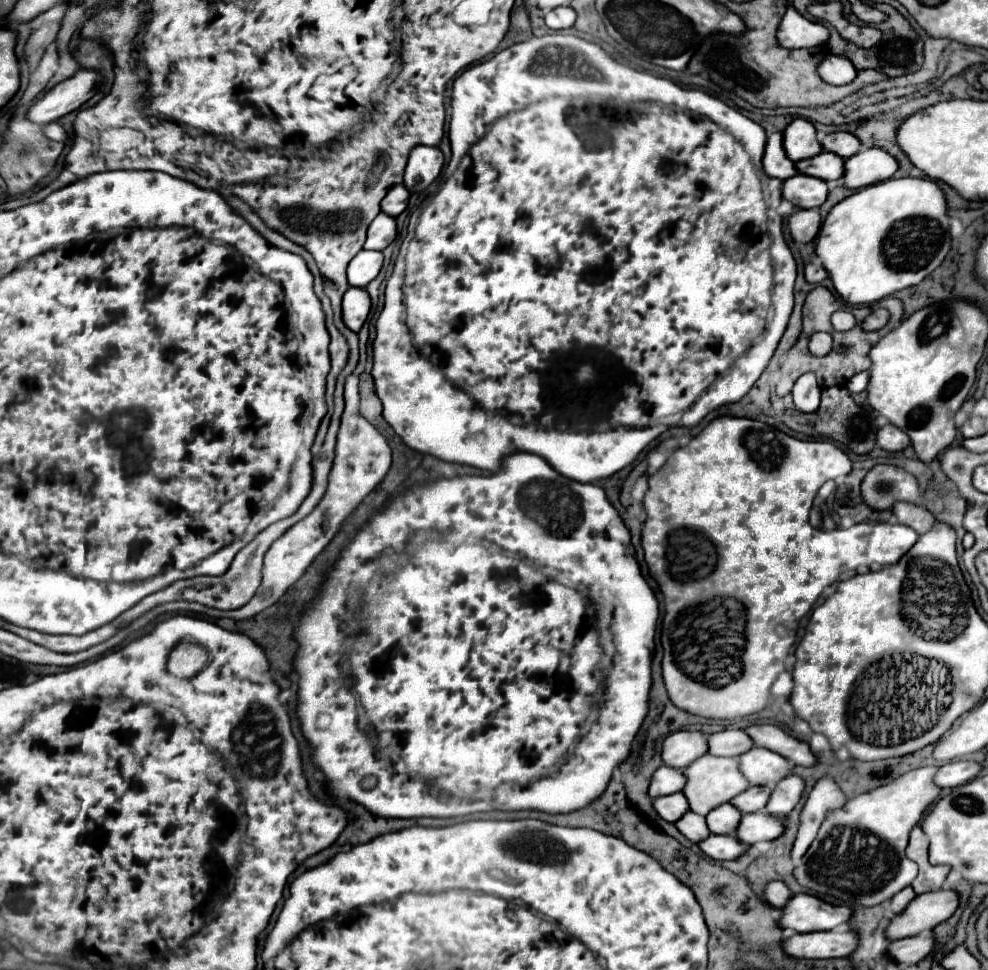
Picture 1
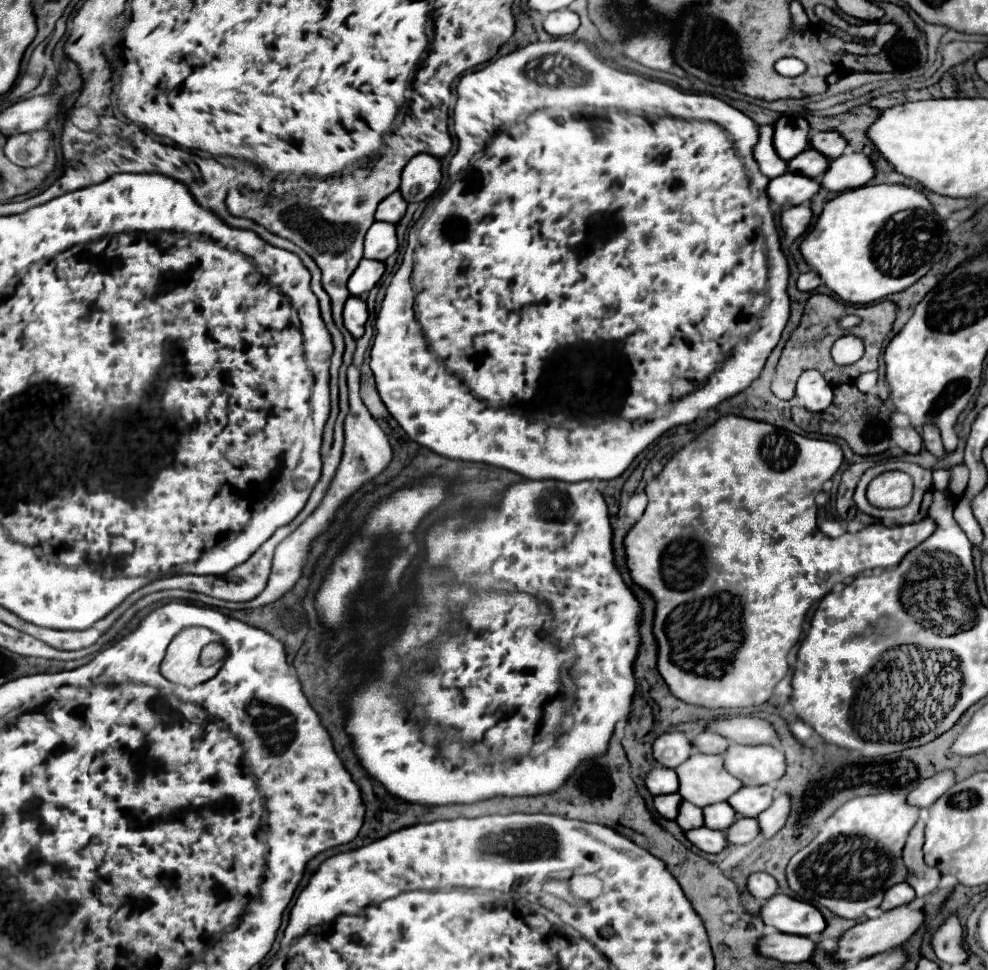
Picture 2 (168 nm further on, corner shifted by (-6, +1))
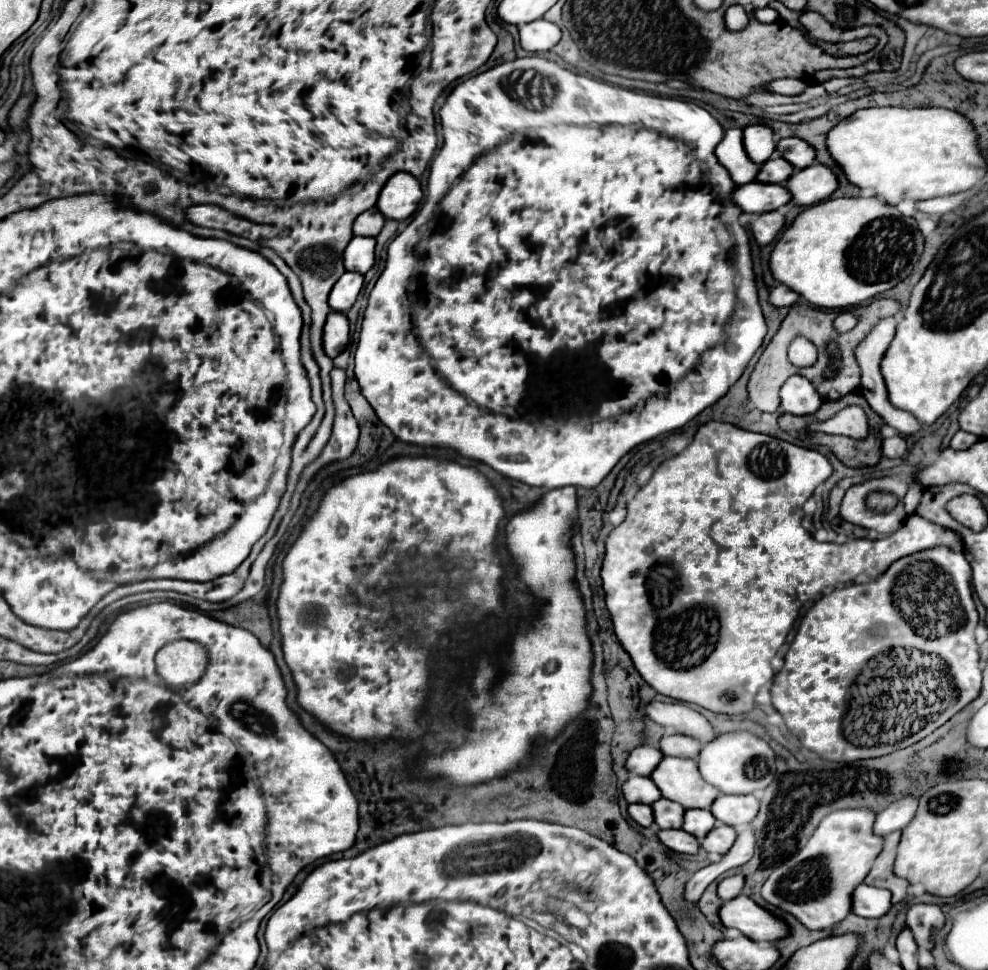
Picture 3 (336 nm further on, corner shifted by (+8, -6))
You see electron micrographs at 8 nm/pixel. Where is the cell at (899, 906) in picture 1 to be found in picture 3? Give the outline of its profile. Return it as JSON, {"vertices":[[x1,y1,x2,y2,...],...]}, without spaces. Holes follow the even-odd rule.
{"vertices":[[860,884,852,892,852,912,862,918,880,918,892,908,890,892,884,888,874,888]]}

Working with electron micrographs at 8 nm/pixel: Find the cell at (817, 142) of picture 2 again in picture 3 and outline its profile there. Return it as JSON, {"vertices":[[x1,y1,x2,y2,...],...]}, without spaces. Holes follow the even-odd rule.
{"vertices":[[782,138,776,142,776,154,788,160,794,168,806,168,814,164,814,150,800,138]]}

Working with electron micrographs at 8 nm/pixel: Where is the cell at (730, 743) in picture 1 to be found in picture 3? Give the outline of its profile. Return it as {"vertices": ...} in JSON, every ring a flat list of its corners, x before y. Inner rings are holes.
{"vertices":[[672,734,660,738,660,752,664,756,678,756,678,758,696,758,702,744,686,734]]}

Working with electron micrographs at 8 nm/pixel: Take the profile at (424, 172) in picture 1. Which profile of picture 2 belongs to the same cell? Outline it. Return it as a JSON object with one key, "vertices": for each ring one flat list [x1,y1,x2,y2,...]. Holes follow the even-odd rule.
{"vertices":[[420,153,408,161,402,171,400,191,408,203,418,203,430,197,442,181,442,163,438,157]]}

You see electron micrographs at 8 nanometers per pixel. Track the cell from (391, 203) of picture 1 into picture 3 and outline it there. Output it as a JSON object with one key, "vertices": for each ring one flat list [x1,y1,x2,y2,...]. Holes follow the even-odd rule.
{"vertices":[[370,208,362,212,354,222,354,236,378,236,384,226,384,216,378,212,378,208]]}

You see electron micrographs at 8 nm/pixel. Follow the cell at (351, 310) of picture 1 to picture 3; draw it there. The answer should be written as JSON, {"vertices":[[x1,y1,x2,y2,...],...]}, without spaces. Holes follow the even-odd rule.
{"vertices":[[330,312,324,324,324,334,322,334,322,348,330,358,336,358,350,340,350,326,346,314]]}

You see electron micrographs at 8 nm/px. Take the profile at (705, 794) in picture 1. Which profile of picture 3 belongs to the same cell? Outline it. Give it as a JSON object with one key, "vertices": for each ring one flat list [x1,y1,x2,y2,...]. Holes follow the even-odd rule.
{"vertices":[[662,758,658,768,650,774,654,784,666,796,684,808,708,808,710,802,720,794,718,788,710,786,700,774,694,760,688,758]]}

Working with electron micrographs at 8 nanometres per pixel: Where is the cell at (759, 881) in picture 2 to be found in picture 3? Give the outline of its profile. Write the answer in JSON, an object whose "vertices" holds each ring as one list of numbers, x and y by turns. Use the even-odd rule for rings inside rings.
{"vertices":[[734,874,734,876,728,876,724,878,720,884,718,884,718,896,726,902,730,898,736,898,744,888,744,878,740,874]]}

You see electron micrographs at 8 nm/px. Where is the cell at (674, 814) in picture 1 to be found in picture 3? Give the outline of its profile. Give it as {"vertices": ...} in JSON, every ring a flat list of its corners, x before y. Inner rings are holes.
{"vertices":[[630,804,628,806,628,814,632,820,636,820,640,826,652,826,654,824,654,816,652,816,652,808,648,804]]}

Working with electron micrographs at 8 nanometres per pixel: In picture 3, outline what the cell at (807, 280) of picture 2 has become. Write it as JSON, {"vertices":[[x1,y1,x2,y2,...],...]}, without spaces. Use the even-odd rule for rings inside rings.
{"vertices":[[776,286,770,296,768,296,768,302,774,306,774,308,790,308,794,306,798,300,798,294,794,294,792,290,786,290,784,286]]}

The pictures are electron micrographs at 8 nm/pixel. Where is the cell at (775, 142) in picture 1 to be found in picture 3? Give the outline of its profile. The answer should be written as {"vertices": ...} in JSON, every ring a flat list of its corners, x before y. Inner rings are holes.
{"vertices":[[730,128,724,132,724,138,714,150,718,162,728,170,734,184,746,184,754,180,754,174,758,172,758,166,746,158,746,152,742,150,742,132,738,128]]}

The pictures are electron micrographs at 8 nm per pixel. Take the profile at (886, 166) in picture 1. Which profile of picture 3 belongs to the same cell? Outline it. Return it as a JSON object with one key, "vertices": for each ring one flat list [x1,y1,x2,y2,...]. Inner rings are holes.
{"vertices":[[812,164,802,170,794,170,784,182,784,188,792,194,792,202,798,206,812,206,826,200,838,186,834,172,828,166]]}

